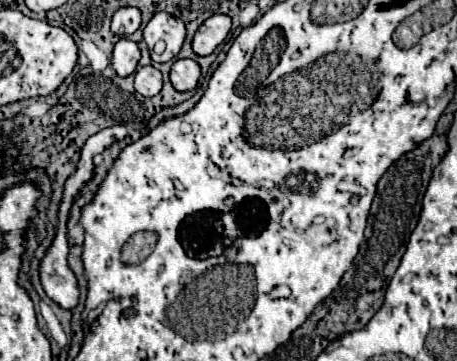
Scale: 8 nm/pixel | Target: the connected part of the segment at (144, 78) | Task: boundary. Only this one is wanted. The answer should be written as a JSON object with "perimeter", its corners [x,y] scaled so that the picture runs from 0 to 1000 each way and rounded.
{"perimeter":[[[313,183],[295,199],[295,249],[317,266],[317,271],[335,271],[352,255],[357,222],[352,222],[352,199],[335,183]]]}

